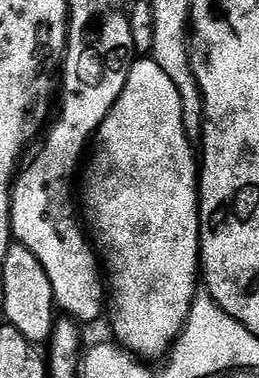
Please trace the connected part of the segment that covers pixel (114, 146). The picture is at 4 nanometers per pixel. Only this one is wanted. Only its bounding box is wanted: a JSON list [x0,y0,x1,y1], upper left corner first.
[82,58,200,362]

